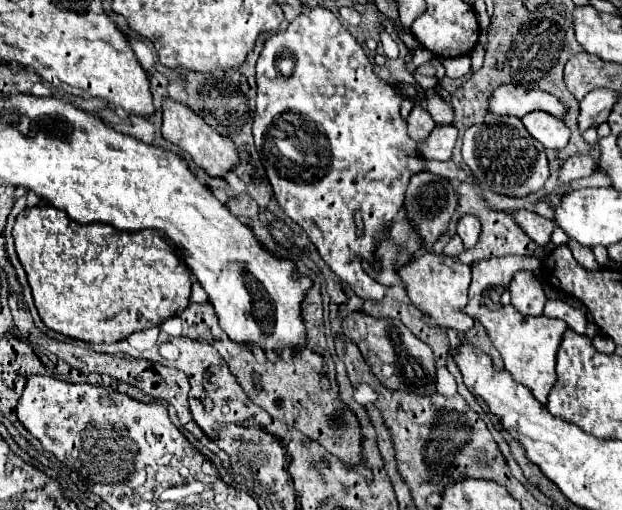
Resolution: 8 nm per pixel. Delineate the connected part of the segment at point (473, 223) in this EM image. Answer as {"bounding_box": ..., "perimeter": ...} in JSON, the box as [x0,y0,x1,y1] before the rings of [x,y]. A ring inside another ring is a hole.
{"bounding_box":[457,216,481,248],"perimeter":[[[463,216],[457,224],[457,234],[461,236],[465,248],[475,246],[475,242],[479,240],[479,232],[481,232],[481,226],[475,216]]]}

